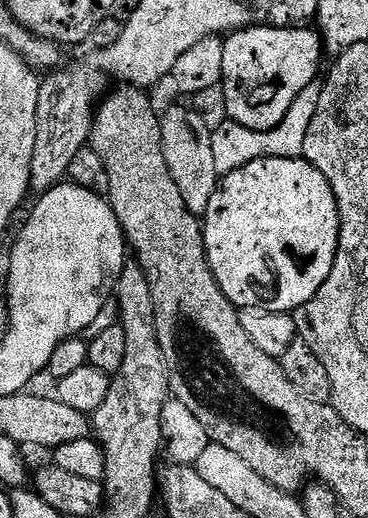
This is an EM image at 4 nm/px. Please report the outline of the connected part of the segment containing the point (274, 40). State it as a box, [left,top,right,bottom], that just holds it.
[221,23,324,131]

